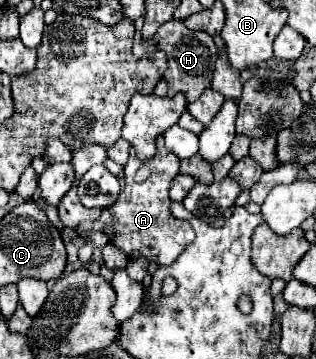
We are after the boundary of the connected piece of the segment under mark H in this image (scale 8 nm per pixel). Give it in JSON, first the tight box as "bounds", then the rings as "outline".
{"bounds":[146,19,218,101],"outline":[[[172,19],[172,21],[164,23],[156,31],[156,35],[150,41],[146,41],[146,45],[150,45],[150,49],[162,49],[168,57],[168,69],[164,73],[164,79],[168,83],[170,97],[176,93],[184,93],[188,97],[188,101],[194,101],[202,95],[202,91],[206,87],[210,87],[218,49],[214,45],[214,39],[206,31],[190,31],[182,21]]]}

